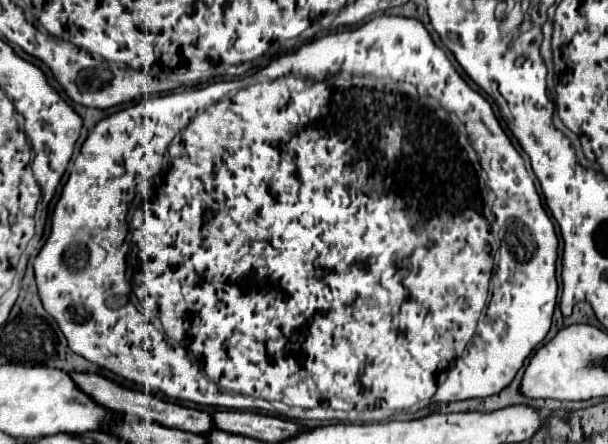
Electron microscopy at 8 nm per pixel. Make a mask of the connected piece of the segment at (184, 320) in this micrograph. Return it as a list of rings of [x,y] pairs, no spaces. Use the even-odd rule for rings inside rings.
[[[376,16],[360,24],[358,28],[334,32],[316,38],[312,42],[306,42],[296,52],[276,58],[266,68],[262,68],[254,76],[244,78],[242,82],[240,80],[216,82],[200,90],[180,90],[164,96],[148,96],[136,106],[124,108],[100,120],[86,138],[86,142],[82,144],[80,156],[72,166],[62,196],[54,206],[50,236],[34,260],[38,294],[46,312],[58,322],[62,334],[66,336],[70,348],[76,354],[84,356],[86,360],[90,360],[100,368],[112,370],[114,374],[139,387],[142,385],[145,390],[160,391],[168,398],[176,400],[190,400],[202,406],[222,406],[230,410],[270,410],[274,412],[274,416],[283,416],[292,420],[342,422],[345,419],[345,422],[351,423],[371,423],[386,421],[401,412],[415,413],[419,410],[419,404],[420,409],[429,405],[432,396],[436,398],[436,402],[484,398],[498,394],[506,384],[510,384],[510,380],[520,370],[522,362],[546,338],[556,308],[558,236],[552,220],[548,218],[542,206],[540,196],[532,190],[532,178],[526,178],[526,172],[528,170],[524,166],[522,156],[516,152],[510,138],[502,130],[488,100],[476,90],[472,90],[466,84],[466,80],[454,70],[444,50],[440,50],[432,42],[424,24],[420,20],[404,16]],[[450,120],[462,120],[468,136],[464,134],[460,124],[448,124]],[[524,182],[530,188],[528,234],[526,234],[526,212],[524,212],[526,208]],[[138,190],[144,202],[140,208],[142,224],[132,222],[132,228],[136,228],[132,246],[138,248],[138,258],[140,258],[140,268],[134,276],[134,292],[142,300],[142,284],[144,284],[144,306],[150,312],[154,312],[154,316],[160,316],[162,332],[154,328],[150,320],[142,322],[144,316],[130,300],[132,286],[124,276],[126,254],[130,250],[126,242],[128,238],[126,216],[132,200],[138,196]],[[524,240],[532,242],[532,264],[534,264],[532,272],[530,272],[530,248],[526,248]],[[495,255],[498,256],[498,264],[496,264],[496,274],[492,276]],[[454,356],[458,356],[458,362],[454,364],[454,368],[450,368],[450,372],[442,378],[442,382],[438,382],[438,394],[436,394],[436,376],[448,370]]]

